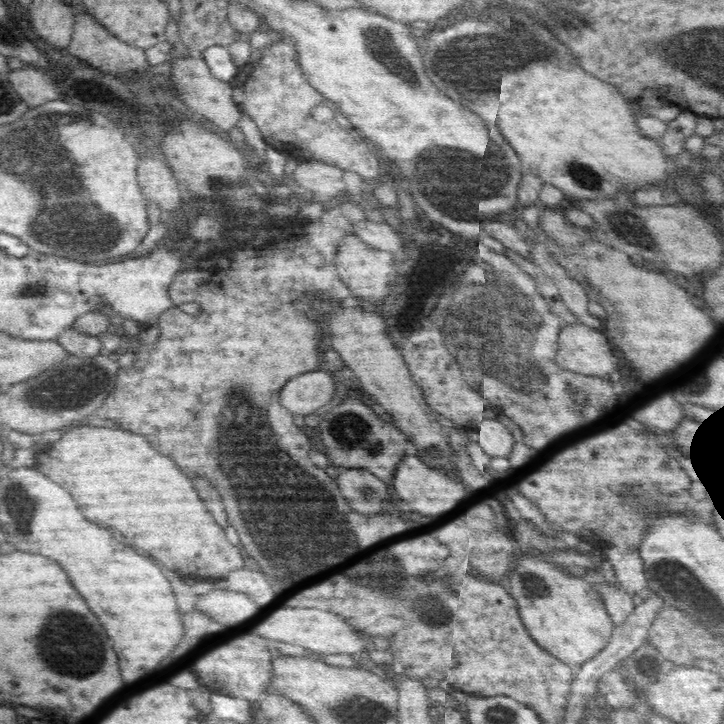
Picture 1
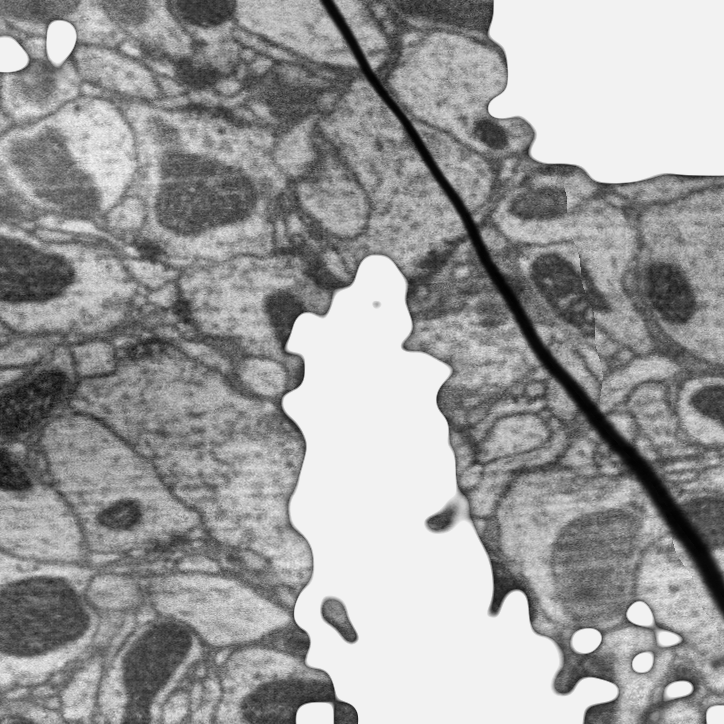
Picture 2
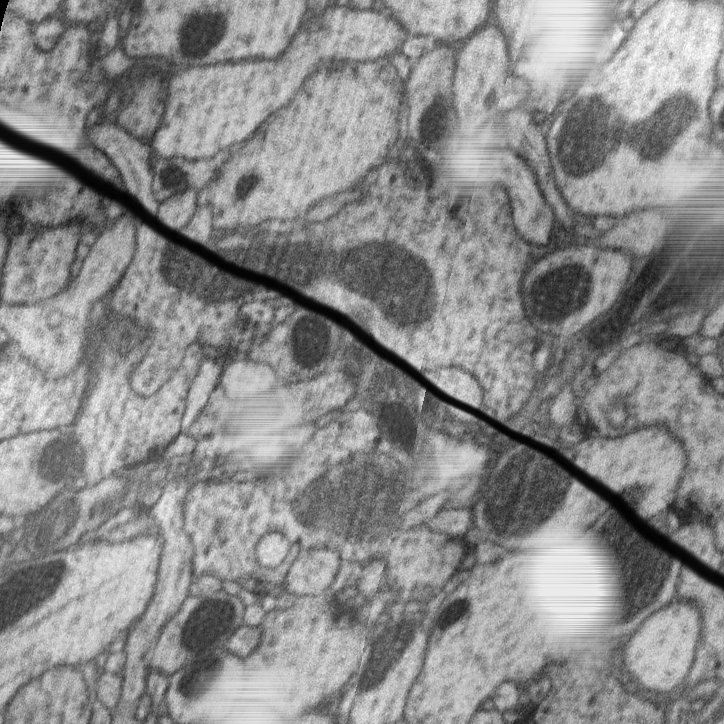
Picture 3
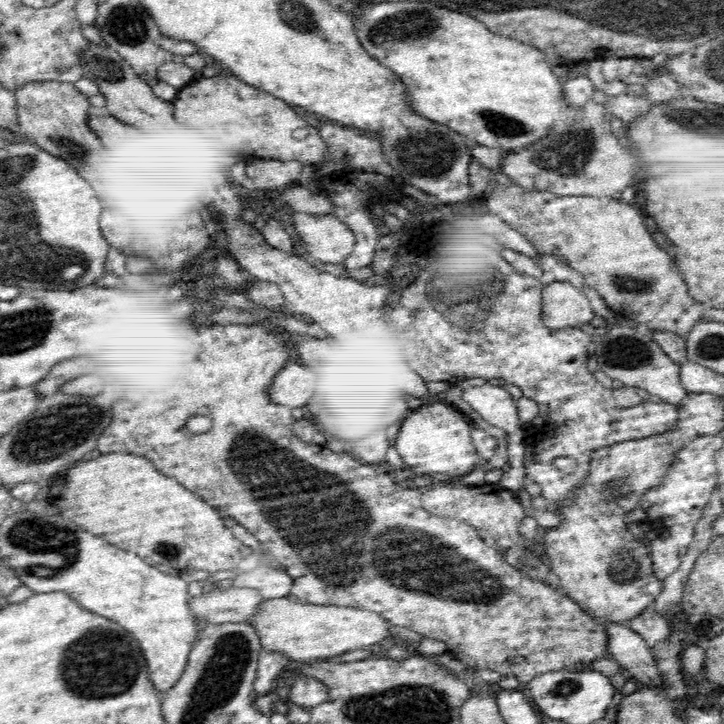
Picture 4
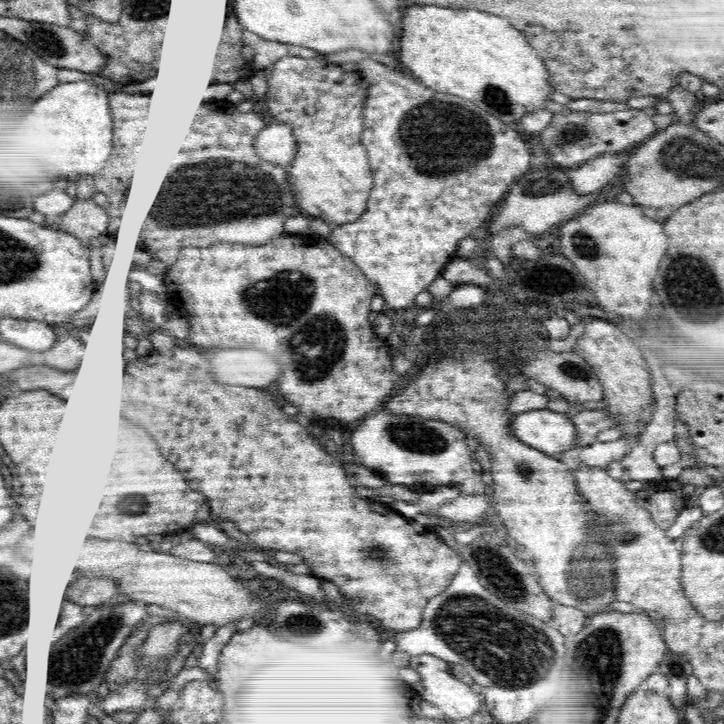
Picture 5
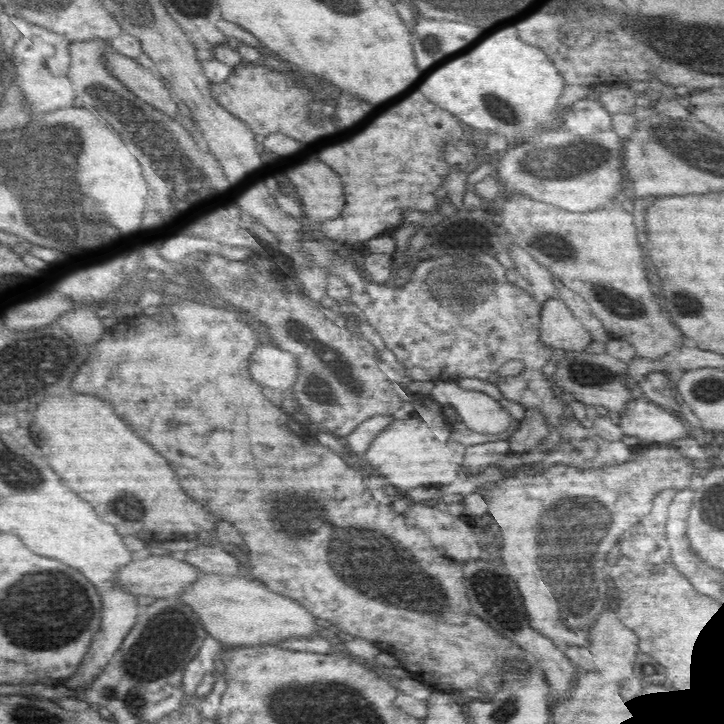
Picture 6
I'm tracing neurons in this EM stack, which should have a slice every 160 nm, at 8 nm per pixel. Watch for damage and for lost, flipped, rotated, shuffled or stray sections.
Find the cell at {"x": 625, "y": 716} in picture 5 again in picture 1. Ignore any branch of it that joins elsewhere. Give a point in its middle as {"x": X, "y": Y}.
{"x": 690, "y": 696}

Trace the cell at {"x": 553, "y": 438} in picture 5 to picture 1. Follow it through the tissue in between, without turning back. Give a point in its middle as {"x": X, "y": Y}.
{"x": 493, "y": 438}

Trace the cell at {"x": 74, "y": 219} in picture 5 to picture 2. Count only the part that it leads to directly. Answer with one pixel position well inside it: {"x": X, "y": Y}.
{"x": 131, "y": 215}

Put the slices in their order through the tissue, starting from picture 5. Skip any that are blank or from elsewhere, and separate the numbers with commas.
5, 2, 6, 4, 1, 3

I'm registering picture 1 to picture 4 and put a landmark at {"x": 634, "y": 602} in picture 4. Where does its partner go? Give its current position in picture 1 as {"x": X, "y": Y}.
{"x": 583, "y": 629}

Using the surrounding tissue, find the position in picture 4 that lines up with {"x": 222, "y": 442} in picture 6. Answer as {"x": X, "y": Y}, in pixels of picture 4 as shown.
{"x": 236, "y": 467}

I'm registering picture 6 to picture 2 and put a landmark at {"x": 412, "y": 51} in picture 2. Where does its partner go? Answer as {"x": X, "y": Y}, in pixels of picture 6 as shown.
{"x": 415, "y": 37}

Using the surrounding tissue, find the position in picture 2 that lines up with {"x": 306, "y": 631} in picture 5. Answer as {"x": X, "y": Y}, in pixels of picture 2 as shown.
{"x": 296, "y": 638}

